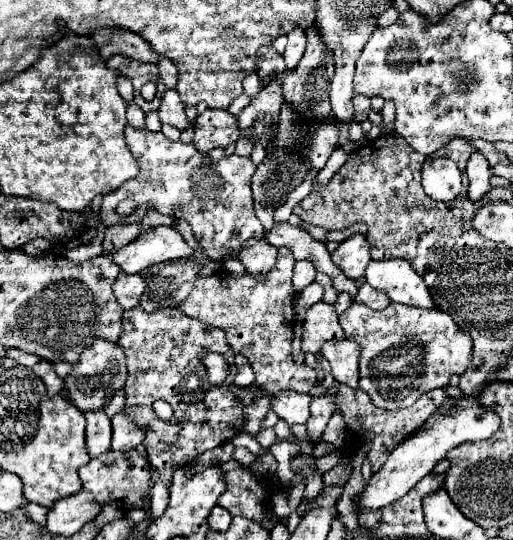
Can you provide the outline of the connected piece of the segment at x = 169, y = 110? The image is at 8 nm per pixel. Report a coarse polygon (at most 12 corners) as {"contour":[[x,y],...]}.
{"contour":[[177,90],[165,92],[161,124],[181,132],[191,126]]}

